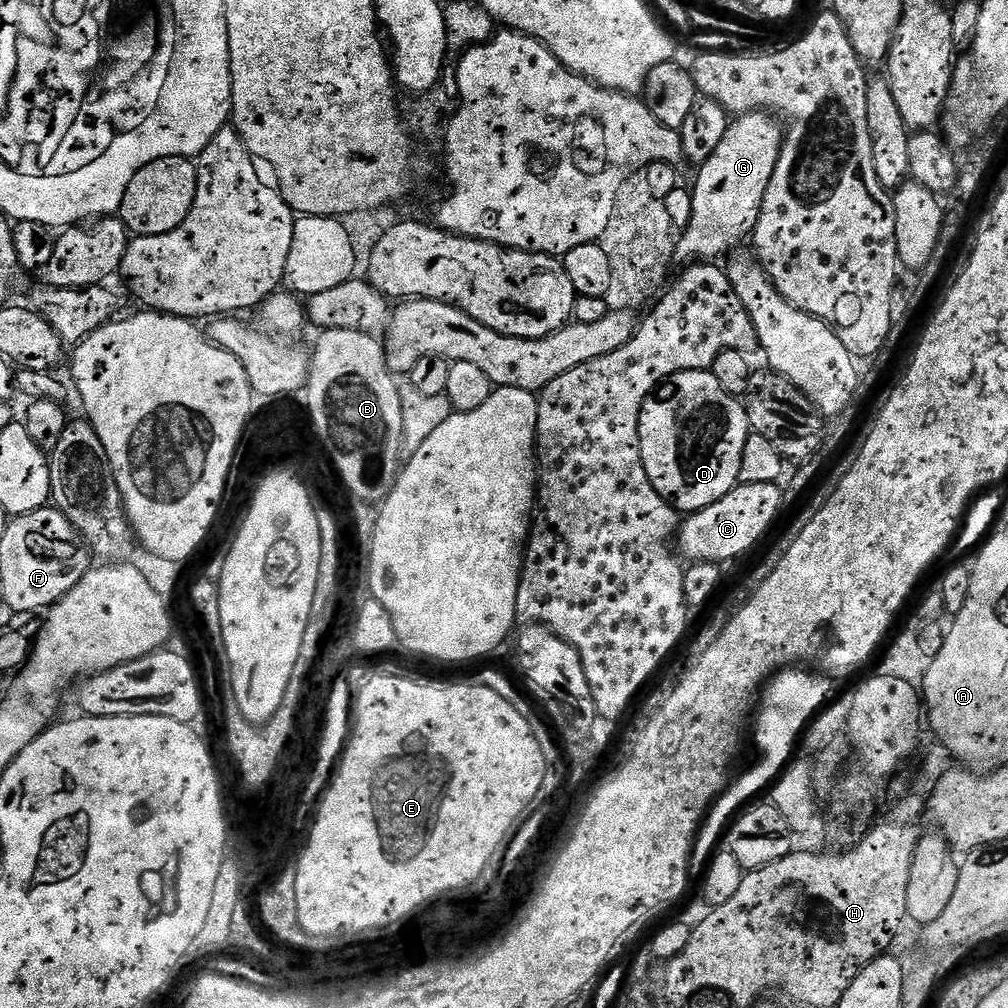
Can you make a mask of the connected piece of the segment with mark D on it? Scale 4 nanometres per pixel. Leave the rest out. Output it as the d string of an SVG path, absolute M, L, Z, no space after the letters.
M710 370L703 372L679 372L674 378L676 389L669 400L650 398L640 415L640 453L642 466L658 494L681 514L701 512L706 506L714 506L730 490L740 483L742 450L746 450L746 438L750 434L747 407L718 383Z

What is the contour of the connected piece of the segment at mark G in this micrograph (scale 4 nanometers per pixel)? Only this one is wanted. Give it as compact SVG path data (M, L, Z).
M750 112L731 121L722 138L722 142L710 156L709 160L699 165L696 182L692 184L693 213L690 222L677 237L674 245L673 261L686 266L690 263L712 262L714 258L724 255L728 250L737 249L743 239L751 235L756 227L760 206L764 201L766 186L778 166L780 147L784 144L785 129L780 128L781 121L775 115L764 112Z

